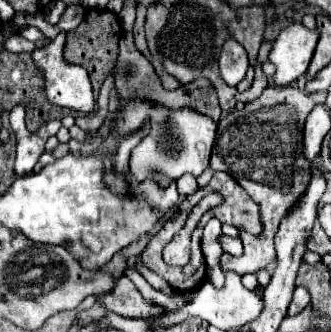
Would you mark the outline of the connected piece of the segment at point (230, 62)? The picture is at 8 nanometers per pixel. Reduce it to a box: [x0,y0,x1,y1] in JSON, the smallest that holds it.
[220,40,248,86]

